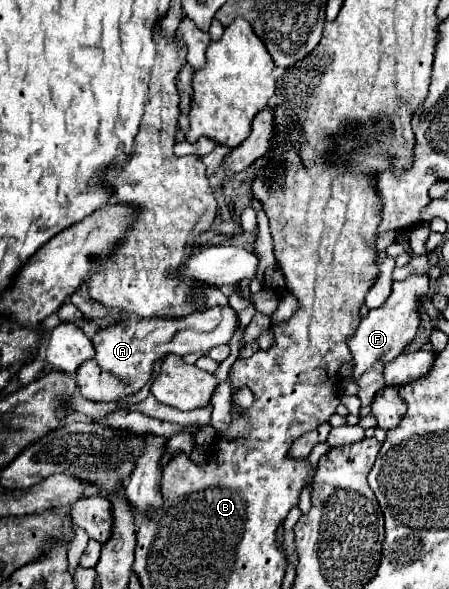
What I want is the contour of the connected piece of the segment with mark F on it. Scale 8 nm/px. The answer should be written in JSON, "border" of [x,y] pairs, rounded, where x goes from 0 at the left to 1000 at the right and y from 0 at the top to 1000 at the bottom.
{"border":[[[911,469],[898,479],[875,479],[875,496],[862,506],[862,513],[844,523],[831,523],[817,530],[817,537],[804,540],[791,567],[777,574],[777,594],[786,601],[786,642],[800,645],[817,625],[826,625],[835,615],[849,615],[862,621],[875,615],[889,601],[906,594],[906,587],[920,581],[929,553],[933,553],[933,506],[947,503],[955,492],[955,472],[951,469]]]}

